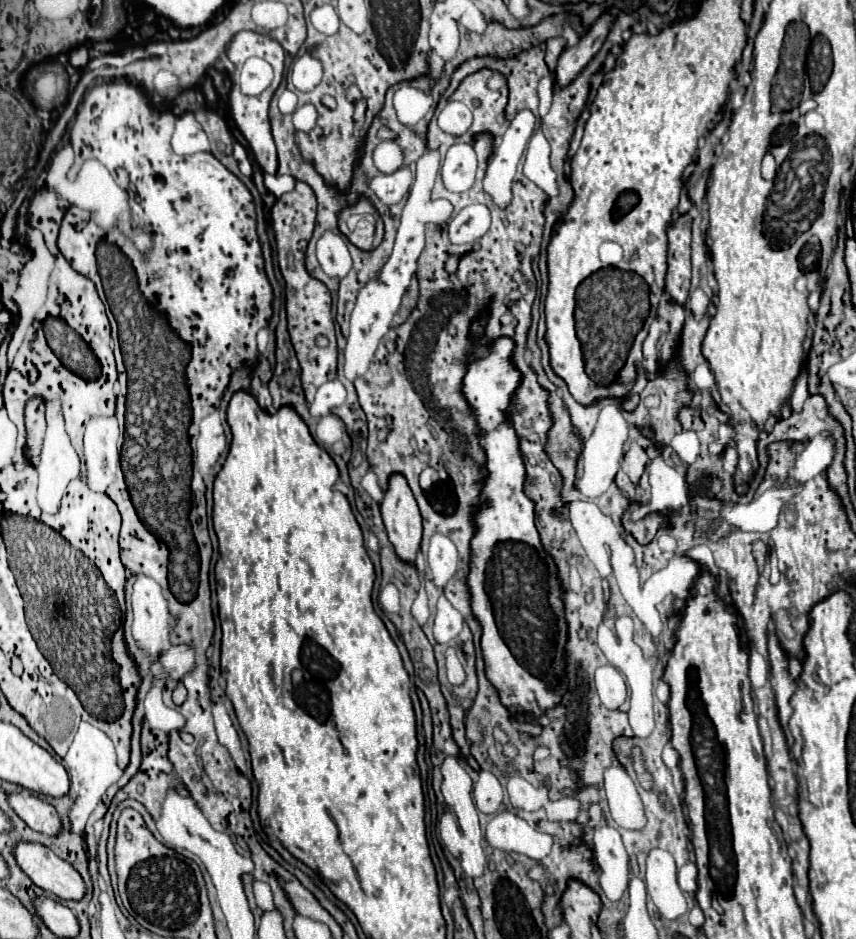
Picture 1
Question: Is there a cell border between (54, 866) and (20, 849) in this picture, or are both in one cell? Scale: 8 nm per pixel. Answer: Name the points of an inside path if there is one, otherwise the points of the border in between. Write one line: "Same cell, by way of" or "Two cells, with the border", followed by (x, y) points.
Same cell, by way of (37, 855)

